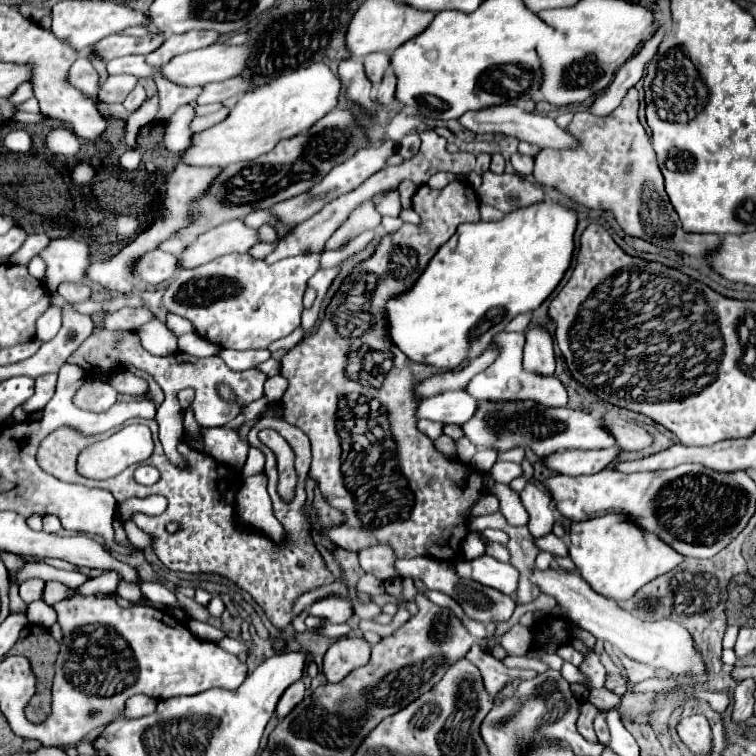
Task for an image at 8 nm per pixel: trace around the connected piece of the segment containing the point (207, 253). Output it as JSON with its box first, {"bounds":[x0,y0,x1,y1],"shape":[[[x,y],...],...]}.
{"bounds":[181,219,261,269],"shape":[[[243,219],[221,223],[199,235],[199,239],[183,251],[181,267],[193,269],[227,253],[247,253],[257,243],[261,243],[259,231],[247,227]]]}

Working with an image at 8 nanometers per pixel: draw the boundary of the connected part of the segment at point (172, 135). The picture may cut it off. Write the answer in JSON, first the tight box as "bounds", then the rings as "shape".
{"bounds":[165,105,195,151],"shape":[[[185,105],[173,113],[173,117],[167,123],[165,131],[165,145],[169,151],[185,151],[191,145],[191,121],[195,119],[195,109],[191,105]]]}

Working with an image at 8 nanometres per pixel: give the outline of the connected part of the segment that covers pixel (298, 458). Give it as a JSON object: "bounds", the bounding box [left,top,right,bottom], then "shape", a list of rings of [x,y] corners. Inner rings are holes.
{"bounds":[36,409,335,629],"shape":[[[269,409],[249,431],[249,445],[251,447],[259,447],[263,449],[263,453],[267,455],[267,477],[273,477],[273,509],[275,509],[275,517],[281,521],[283,529],[285,529],[285,539],[283,541],[273,541],[271,537],[259,533],[259,531],[251,531],[243,525],[237,523],[235,517],[235,493],[241,487],[242,481],[233,479],[231,470],[227,465],[217,465],[217,461],[201,451],[189,449],[185,443],[179,445],[181,455],[187,459],[187,463],[191,465],[191,469],[177,469],[175,465],[169,463],[169,459],[165,457],[161,443],[158,437],[158,425],[155,419],[147,420],[154,441],[153,455],[145,461],[149,465],[155,465],[161,471],[161,481],[145,487],[139,485],[134,480],[133,474],[138,464],[131,465],[121,475],[113,477],[113,479],[105,479],[105,481],[93,481],[93,479],[83,479],[77,472],[77,457],[87,445],[94,441],[100,441],[110,437],[114,431],[109,430],[100,435],[91,437],[83,437],[79,433],[75,433],[73,429],[61,427],[57,431],[53,431],[43,443],[41,443],[36,459],[39,466],[47,473],[55,475],[61,481],[71,481],[71,483],[81,483],[87,487],[101,487],[101,489],[109,490],[119,503],[123,503],[125,499],[131,497],[147,497],[153,493],[161,493],[169,499],[169,507],[163,515],[157,517],[149,517],[143,513],[135,513],[131,515],[131,521],[145,531],[147,535],[151,535],[151,549],[155,551],[155,555],[159,557],[159,561],[171,569],[171,571],[181,571],[181,573],[191,573],[191,575],[199,575],[199,573],[215,573],[221,575],[229,581],[233,581],[239,589],[247,591],[265,611],[265,615],[269,617],[269,621],[277,627],[277,629],[285,629],[291,625],[293,615],[293,603],[295,599],[311,589],[317,589],[321,585],[333,583],[335,577],[333,573],[327,569],[321,553],[317,551],[313,537],[311,537],[311,523],[303,511],[305,501],[307,501],[307,493],[305,493],[305,481],[307,481],[307,473],[309,473],[309,465],[311,465],[311,449],[309,449],[309,439],[307,435],[297,429],[295,425],[289,425],[287,421],[283,421],[281,417],[275,415],[273,409]],[[261,429],[275,429],[295,451],[295,471],[297,471],[297,495],[291,503],[283,503],[279,493],[277,493],[277,459],[275,455],[259,441],[257,433]],[[169,521],[177,521],[181,523],[181,529],[171,535],[165,531],[165,525]]]}

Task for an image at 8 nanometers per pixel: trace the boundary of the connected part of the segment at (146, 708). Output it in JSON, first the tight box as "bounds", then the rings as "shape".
{"bounds":[123,695,157,719],"shape":[[[133,695],[127,701],[127,707],[125,707],[123,717],[133,717],[133,719],[135,717],[145,717],[151,711],[155,711],[155,707],[157,707],[157,699],[147,697],[147,695]]]}

